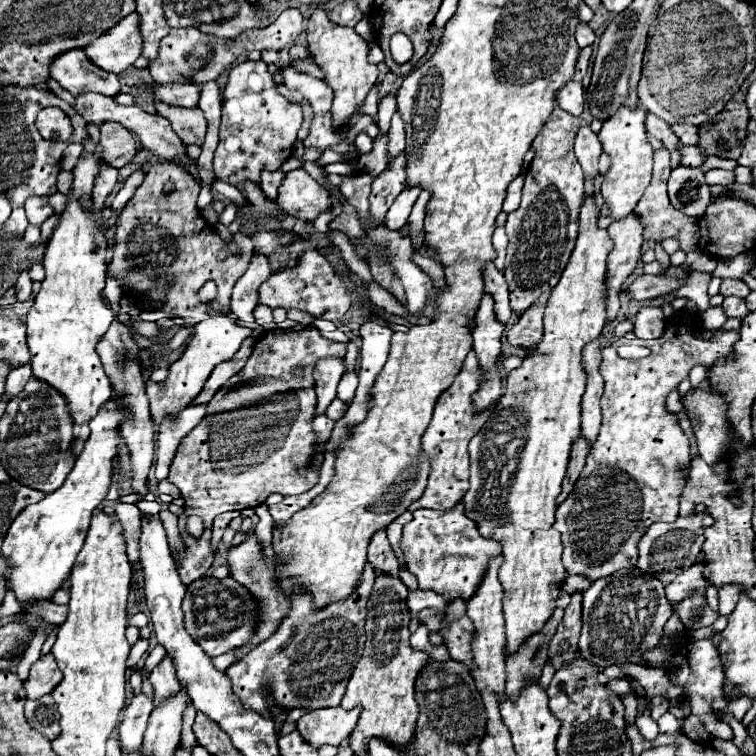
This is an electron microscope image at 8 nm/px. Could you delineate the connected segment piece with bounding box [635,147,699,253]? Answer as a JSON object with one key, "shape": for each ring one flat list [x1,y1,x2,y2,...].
{"shape":[[665,147,657,149,653,153,653,179,651,179,651,185,647,187,645,195,641,197,641,201,637,203,635,207,635,213,637,217,641,219,645,231,643,231,643,237,645,241,663,241,667,237,675,237,681,245,681,249,687,253,687,251,693,251,697,249,697,241,699,241,699,227,697,227,697,219,691,219,687,217,685,213,679,213,671,203,669,203,669,197,667,197,667,179,669,179,669,173,671,173,671,163,669,163,669,151]]}

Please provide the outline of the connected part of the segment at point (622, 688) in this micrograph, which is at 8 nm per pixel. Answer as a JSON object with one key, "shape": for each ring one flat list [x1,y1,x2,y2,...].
{"shape":[[613,679,613,681,609,681,605,687,611,689,613,693,617,693,617,695,633,693,633,691,631,691,631,685,629,685,629,679]]}

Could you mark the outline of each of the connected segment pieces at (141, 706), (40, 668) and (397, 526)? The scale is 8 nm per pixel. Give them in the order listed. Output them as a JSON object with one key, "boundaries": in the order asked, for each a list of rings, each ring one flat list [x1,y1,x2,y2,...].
{"boundaries":[[[141,689,135,691,127,709,123,711,123,719,119,723,119,733,121,733,121,743,125,747,125,753,141,747,151,709,153,709,151,699,147,695,143,695]],[[49,653,45,657,41,657,29,673,29,679,25,681,25,691,27,691,27,699,39,699,47,693,51,693,51,689,55,689,55,685,59,685,59,681,63,679,63,673,59,671,55,657]],[[393,521,393,523,387,527,387,537,389,537,389,543,391,543,391,547,395,549,395,553,397,553,397,559,399,559,399,561,403,561,403,559,401,559,401,549,399,549,401,529,403,529,403,525,401,525,401,523,397,523,397,521]]]}

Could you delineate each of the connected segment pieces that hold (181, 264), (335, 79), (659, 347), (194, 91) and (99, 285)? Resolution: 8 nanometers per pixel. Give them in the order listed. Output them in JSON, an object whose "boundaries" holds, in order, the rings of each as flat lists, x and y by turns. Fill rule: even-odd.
{"boundaries":[[[173,161,153,163,145,175,145,181,135,191,133,199,123,209,119,223,117,223,117,243,113,247,113,261,109,271,121,283,121,286,130,287,138,292,145,310,149,308,165,309,167,313,175,313,177,317,185,319,185,325,195,325,207,319,209,311,229,313,231,309,231,291,235,281,247,271,249,259,253,255,251,239,237,233,235,245,243,249,243,255,229,255,227,261,217,261,217,253,221,249,229,251,229,245,219,237,219,233,209,227,199,209,195,207,199,195,199,183,187,173,181,165],[171,181,177,189,169,195,163,193,163,185],[207,281,217,283,217,295,209,303,199,301,197,291],[143,287,167,287,167,303,159,305,152,302],[142,297,147,297,142,300]],[[315,9,309,23,307,23,307,43,309,43,309,55,317,63,319,69,325,71,323,81,331,85,335,99,333,99,333,117,335,125,347,125,347,121,353,119,357,109,363,105,367,93,377,83,379,69,377,65,371,65,367,61,369,47,367,43,355,33,354,28,341,27,329,21,325,9]],[[667,323,665,333,659,339,635,341,635,343,649,345,653,351,649,357,637,359,637,361,621,358,617,352,621,345,610,345,601,350,602,360,599,370,604,379,604,391,601,397,601,411,603,411,601,431,595,445,591,445,585,469,581,471,573,491,557,507,555,523,553,523,553,527,561,533,563,565,569,575,585,575,591,581,597,581,601,577,613,575,623,567,635,567,637,565,635,547,641,535,647,531,647,527,653,525,655,521,677,519,685,467,689,465,691,455,689,455,689,441,685,433,677,425,675,417,669,415,665,409,665,399,671,389,679,387,679,383,687,379,691,367,695,363,701,363,699,351,693,351,697,349,697,341,699,341,695,335,697,329,699,329,697,323,677,323,677,327]],[[167,83,155,85,155,101,173,105,173,107,197,107,199,87,195,83]],[[99,153,95,155,83,155,79,157,73,173,75,173,75,181,73,181,73,193,69,195,67,207,61,213,61,221,53,231,51,243,47,245,47,253,43,259,43,267,45,267,45,281,41,283,41,291,35,295,35,303,27,315,27,345,31,351,31,369,33,369,33,377,37,377,39,381,51,385,53,389,57,389,67,403,67,411,71,415,73,421,73,455,79,457,79,453,83,451,83,445,89,437,89,421,95,417,95,413,99,411,99,407,103,403,107,403,113,395,113,387,109,383,109,377,103,371,103,365,99,361,99,355,95,351,95,345,99,341,99,337,107,331,107,327,113,321,113,311,107,305,107,301,103,299,103,287,105,287,105,231,97,225,93,211,85,211,79,203,79,197,85,193,93,191,93,181,99,173,99,163,101,157],[93,245,99,245,97,251,93,251]]]}

